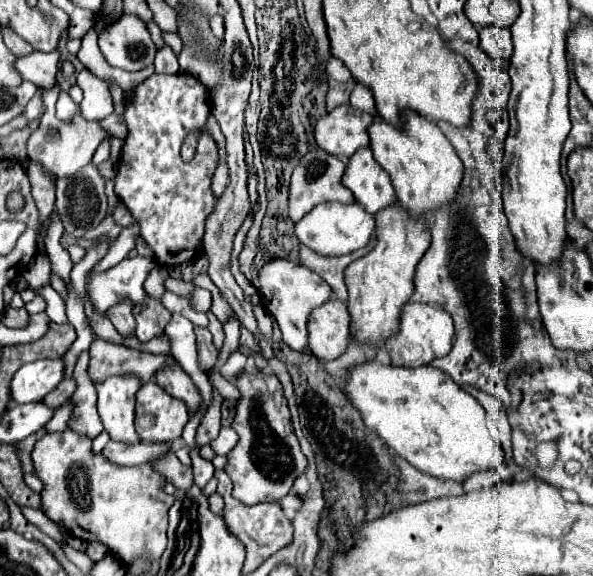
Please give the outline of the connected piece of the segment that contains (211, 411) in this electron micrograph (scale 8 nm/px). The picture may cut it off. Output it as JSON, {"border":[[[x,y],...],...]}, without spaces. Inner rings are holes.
{"border":[[[213,387],[213,403],[207,410],[197,429],[196,441],[197,447],[209,444],[214,440],[221,428],[221,404],[223,398]]]}

